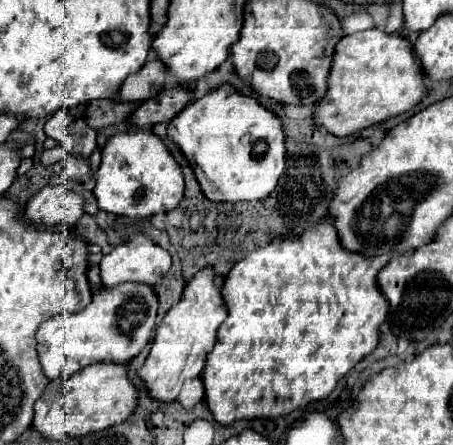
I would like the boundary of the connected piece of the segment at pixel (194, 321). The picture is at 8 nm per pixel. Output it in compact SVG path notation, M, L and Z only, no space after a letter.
M201 268L185 286L181 302L175 304L163 318L157 328L157 336L149 358L139 368L139 376L147 382L151 396L163 402L171 402L179 396L179 390L187 378L195 378L203 372L207 354L213 350L217 340L217 328L227 318L225 300L221 296L221 288L215 284L215 270Z

